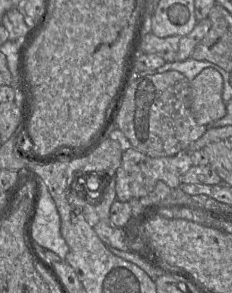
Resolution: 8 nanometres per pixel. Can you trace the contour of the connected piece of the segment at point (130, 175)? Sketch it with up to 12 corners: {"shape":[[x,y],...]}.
{"shape":[[133,147],[115,172],[117,200],[171,189],[193,166],[191,152],[150,157]]}

